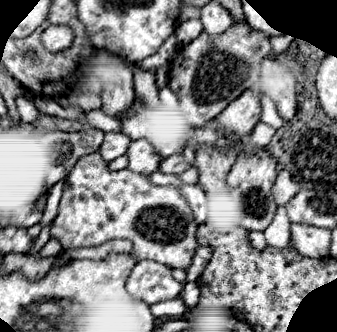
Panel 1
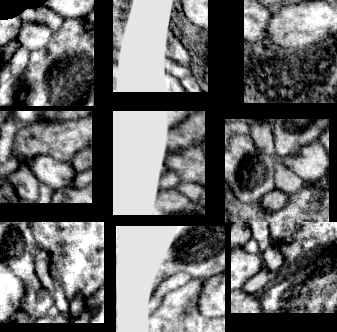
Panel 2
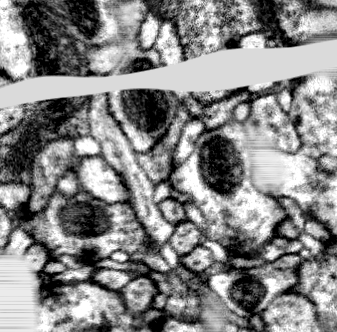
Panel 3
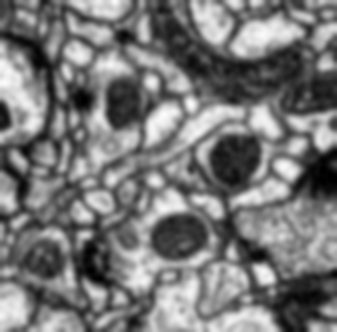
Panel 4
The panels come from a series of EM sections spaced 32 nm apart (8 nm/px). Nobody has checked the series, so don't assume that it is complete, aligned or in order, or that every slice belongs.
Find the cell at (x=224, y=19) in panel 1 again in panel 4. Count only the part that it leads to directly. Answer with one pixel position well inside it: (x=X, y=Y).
(x=82, y=55)

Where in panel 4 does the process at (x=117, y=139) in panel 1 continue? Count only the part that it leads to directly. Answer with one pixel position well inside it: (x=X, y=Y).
(x=81, y=214)

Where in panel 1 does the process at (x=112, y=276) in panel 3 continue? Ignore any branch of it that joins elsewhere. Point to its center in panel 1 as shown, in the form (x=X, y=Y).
(x=146, y=86)

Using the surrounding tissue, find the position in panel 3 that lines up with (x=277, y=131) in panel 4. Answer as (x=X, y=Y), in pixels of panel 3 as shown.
(x=116, y=40)

